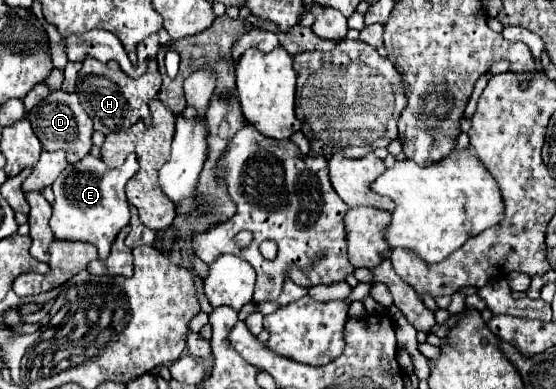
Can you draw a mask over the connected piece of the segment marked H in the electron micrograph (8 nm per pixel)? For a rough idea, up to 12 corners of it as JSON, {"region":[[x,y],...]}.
{"region":[[88,58],[76,94],[94,130],[122,132],[150,116],[156,74],[130,78]]}

